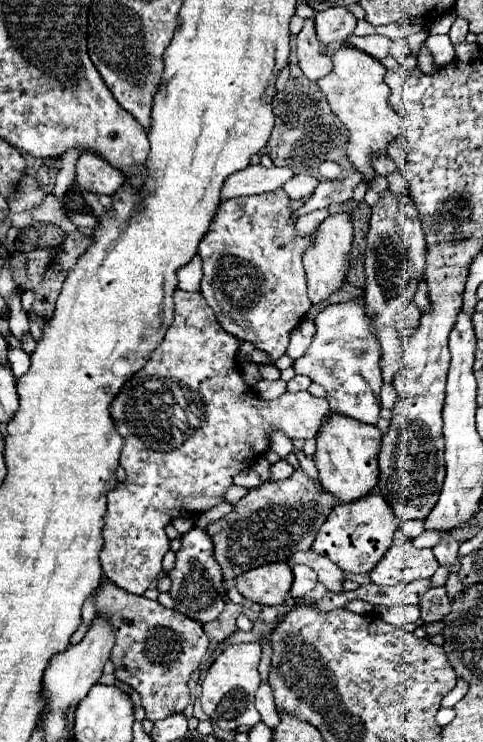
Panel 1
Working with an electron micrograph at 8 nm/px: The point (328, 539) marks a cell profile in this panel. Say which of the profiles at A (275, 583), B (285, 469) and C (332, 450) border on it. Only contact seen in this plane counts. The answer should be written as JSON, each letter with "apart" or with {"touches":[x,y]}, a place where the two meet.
{"A":"apart","B":"apart","C":{"touches":[355,499]}}

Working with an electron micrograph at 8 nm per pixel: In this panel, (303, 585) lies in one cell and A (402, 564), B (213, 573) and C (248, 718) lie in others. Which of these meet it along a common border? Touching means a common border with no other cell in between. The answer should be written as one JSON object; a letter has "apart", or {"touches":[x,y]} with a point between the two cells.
{"A":"apart","B":"apart","C":"apart"}

